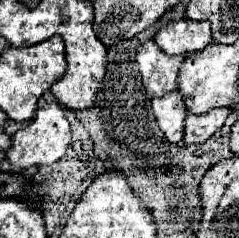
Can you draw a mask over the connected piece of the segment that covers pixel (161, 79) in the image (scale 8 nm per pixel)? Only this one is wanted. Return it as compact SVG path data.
M146 40L138 50L136 62L142 74L142 84L150 98L178 90L178 72L184 56L168 56L154 40Z

